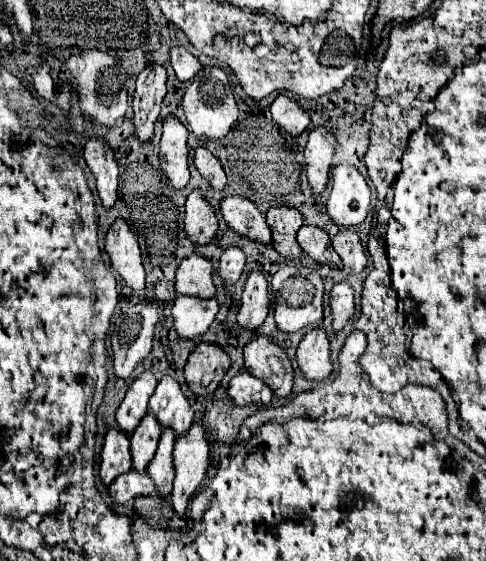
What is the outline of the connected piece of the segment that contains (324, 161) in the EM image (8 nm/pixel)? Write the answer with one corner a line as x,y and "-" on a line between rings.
324,126
310,130
310,138
304,148
304,158
306,158
308,180
314,194
320,194
328,184
334,148
336,148
336,136
332,130

